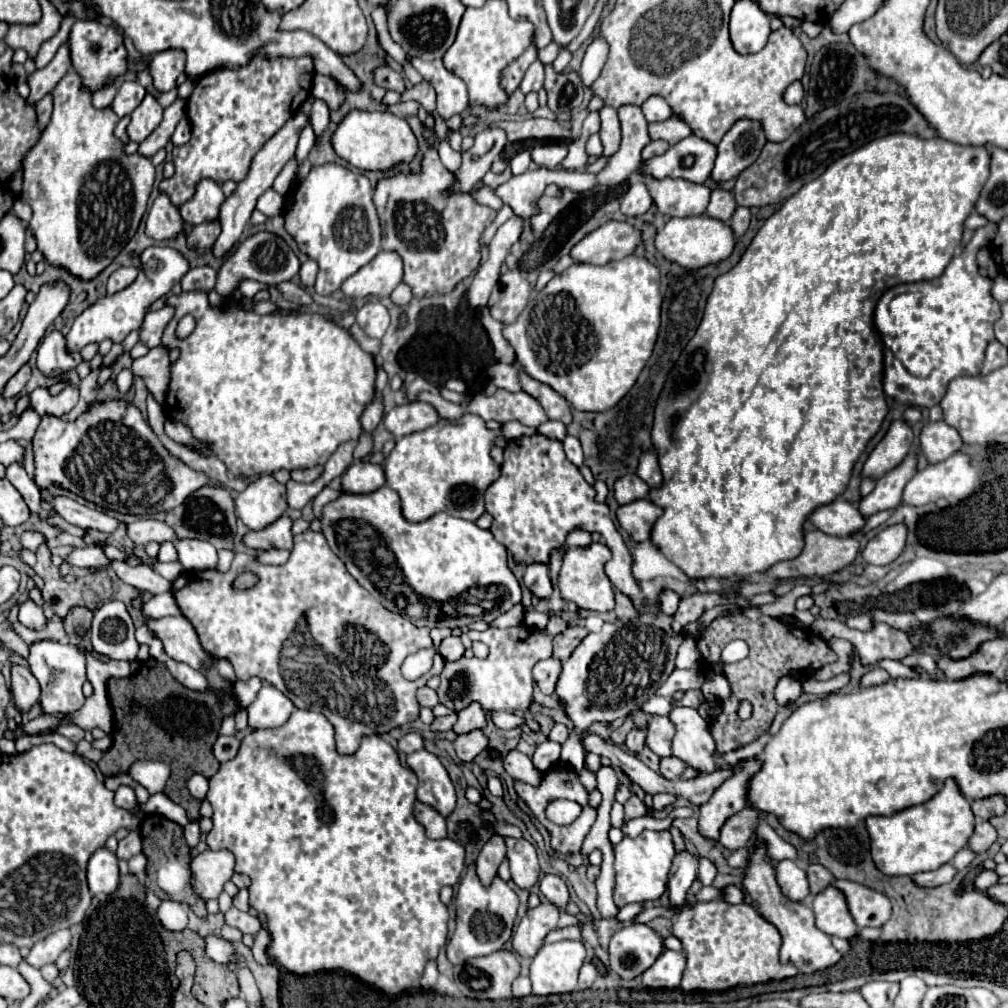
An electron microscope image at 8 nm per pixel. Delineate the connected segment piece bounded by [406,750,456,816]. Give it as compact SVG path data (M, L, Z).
M418 750L406 756L406 764L418 776L416 798L436 808L442 816L448 816L456 806L456 792L438 756L426 750Z

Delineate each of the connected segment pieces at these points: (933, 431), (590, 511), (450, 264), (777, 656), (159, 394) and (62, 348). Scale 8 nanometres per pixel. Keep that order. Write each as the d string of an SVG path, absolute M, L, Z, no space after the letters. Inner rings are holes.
M928 422L920 432L920 452L930 464L938 464L962 448L960 434L946 422Z
M534 432L532 436L520 436L506 444L502 474L490 484L484 496L486 512L494 518L490 532L502 546L506 546L506 550L514 556L514 562L548 566L550 554L556 548L566 546L566 536L570 532L578 528L596 530L612 552L606 572L612 586L628 594L640 610L646 608L654 612L646 600L642 600L642 590L630 574L632 556L622 534L616 530L610 518L608 506L594 502L594 494L594 488L582 478L580 470L568 462L560 440L546 438L540 432Z
M430 114L422 122L422 128L428 142L422 172L382 178L374 188L374 204L382 222L382 248L400 254L404 262L404 282L412 288L414 296L450 292L458 282L474 274L480 264L480 236L496 218L496 212L488 206L480 206L472 194L442 194L452 188L454 174L446 170L438 158L434 118Z
M732 614L732 616L716 618L698 640L698 650L702 654L704 664L712 666L720 662L724 646L734 638L744 640L750 646L750 654L744 660L734 664L724 664L722 668L724 676L730 682L730 696L720 702L722 714L710 720L710 732L716 742L716 750L720 754L742 748L758 740L770 728L778 710L778 704L774 700L774 688L782 676L804 678L804 676L810 676L814 670L818 670L820 666L828 662L836 662L836 654L826 644L826 640L822 640L818 634L814 634L808 628L796 628L792 624L782 622L780 618L770 618L770 616L750 620L744 614ZM742 700L748 700L754 706L754 712L748 720L740 720L736 714L738 704Z
M162 346L152 348L146 356L138 358L130 366L134 376L142 376L154 398L162 404L168 382L170 382L170 360L168 360L168 350Z
M52 330L50 334L46 334L42 338L42 342L38 344L36 366L48 378L58 380L66 370L76 368L80 364L80 360L82 358L78 352L70 354L66 350L66 340L58 330Z

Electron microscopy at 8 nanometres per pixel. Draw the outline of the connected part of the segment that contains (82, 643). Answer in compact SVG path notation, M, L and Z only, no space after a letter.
M72 608L70 614L64 618L64 630L66 630L66 636L68 640L76 646L76 648L82 648L86 652L90 652L92 656L96 656L98 660L108 660L106 656L100 656L94 652L92 644L90 644L90 622L92 622L92 610L88 608Z

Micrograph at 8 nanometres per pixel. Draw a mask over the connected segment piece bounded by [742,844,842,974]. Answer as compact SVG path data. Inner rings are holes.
M762 844L752 852L752 858L750 858L750 864L746 868L742 884L744 884L746 894L752 900L756 900L756 910L780 930L780 934L782 934L780 960L782 962L792 962L802 974L812 974L816 970L824 970L824 968L834 966L842 958L842 954L832 946L830 936L816 928L812 908L804 902L788 900L780 892L780 886L776 884L774 868L772 868L770 860L766 860L766 848Z

